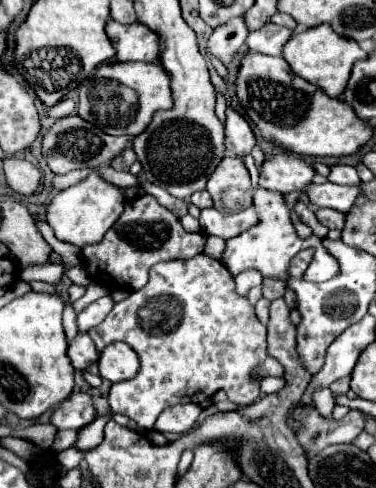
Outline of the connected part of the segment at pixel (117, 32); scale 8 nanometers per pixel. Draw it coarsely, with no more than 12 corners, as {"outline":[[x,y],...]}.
{"outline":[[109,19],[105,33],[119,61],[153,63],[159,37],[143,23]]}

